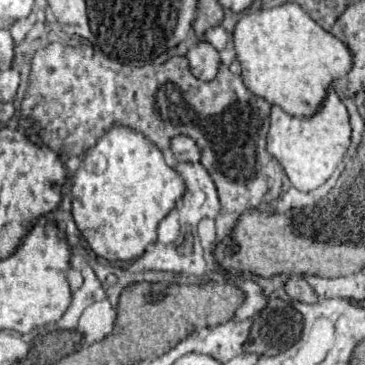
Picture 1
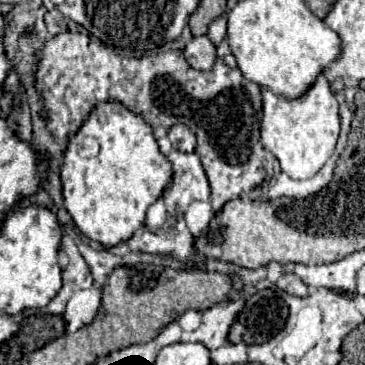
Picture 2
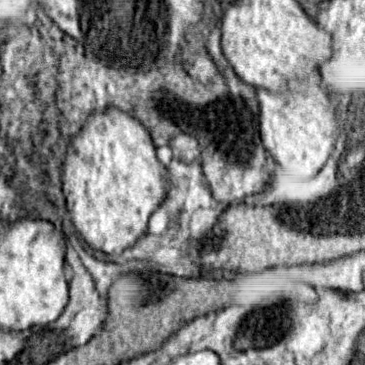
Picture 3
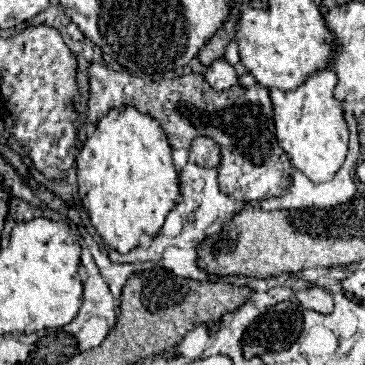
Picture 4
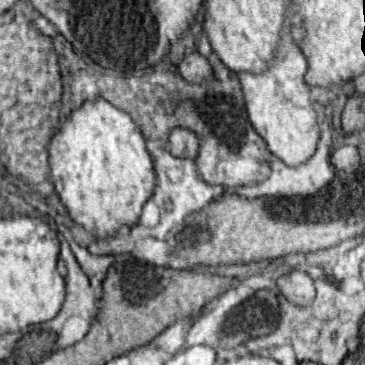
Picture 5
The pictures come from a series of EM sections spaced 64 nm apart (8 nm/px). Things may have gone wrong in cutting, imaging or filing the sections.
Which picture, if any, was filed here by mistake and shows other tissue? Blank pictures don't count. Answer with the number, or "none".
none

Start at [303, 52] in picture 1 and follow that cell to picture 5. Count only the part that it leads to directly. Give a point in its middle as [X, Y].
[243, 17]

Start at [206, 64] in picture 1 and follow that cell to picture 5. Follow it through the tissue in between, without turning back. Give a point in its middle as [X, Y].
[195, 70]

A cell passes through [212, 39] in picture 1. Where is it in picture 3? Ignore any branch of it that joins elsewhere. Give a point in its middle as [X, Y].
[213, 46]

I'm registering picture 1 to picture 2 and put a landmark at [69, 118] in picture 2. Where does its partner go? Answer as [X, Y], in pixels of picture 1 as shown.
[76, 135]

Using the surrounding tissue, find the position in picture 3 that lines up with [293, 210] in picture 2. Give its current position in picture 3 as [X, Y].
[296, 212]

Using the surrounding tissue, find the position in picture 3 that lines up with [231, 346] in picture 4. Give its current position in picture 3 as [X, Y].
[217, 343]

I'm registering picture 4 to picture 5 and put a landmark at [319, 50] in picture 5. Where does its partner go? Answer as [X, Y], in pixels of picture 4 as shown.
[348, 67]

